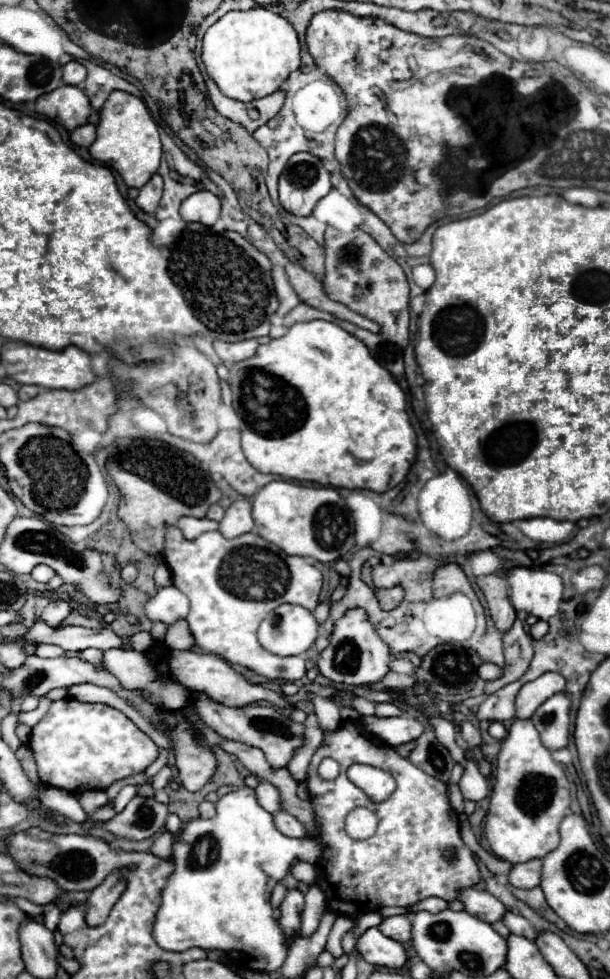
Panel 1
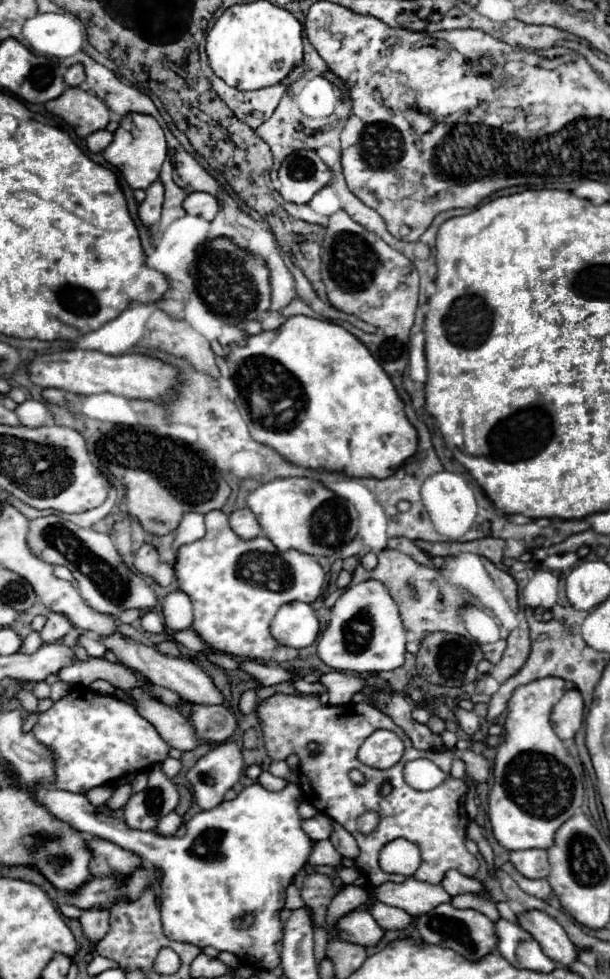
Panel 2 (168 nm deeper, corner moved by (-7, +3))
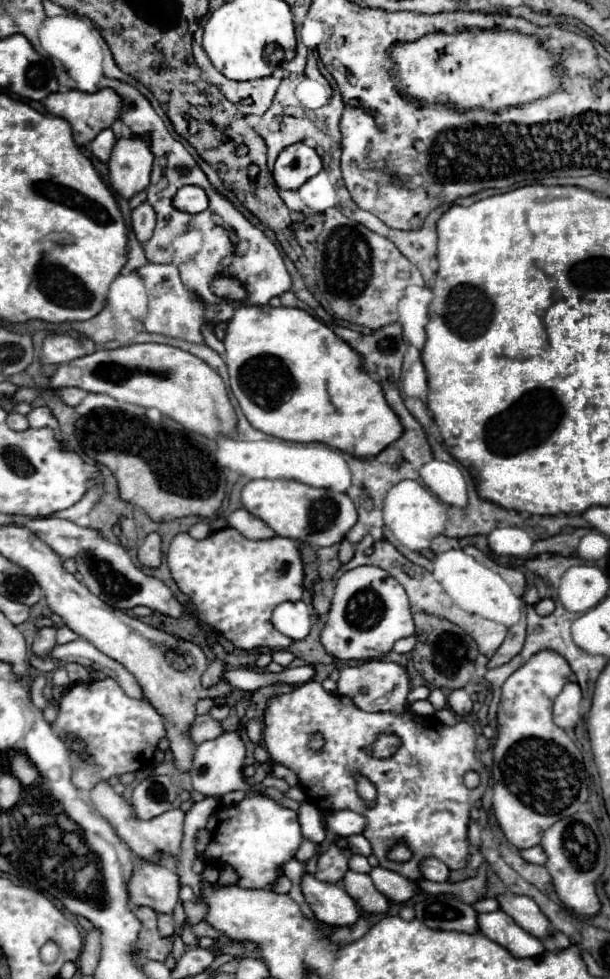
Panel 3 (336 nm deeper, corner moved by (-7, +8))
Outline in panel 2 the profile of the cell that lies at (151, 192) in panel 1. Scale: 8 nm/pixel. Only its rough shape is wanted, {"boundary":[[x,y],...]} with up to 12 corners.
{"boundary":[[157,180],[147,188],[139,206],[139,220],[151,228],[159,222],[163,184]]}

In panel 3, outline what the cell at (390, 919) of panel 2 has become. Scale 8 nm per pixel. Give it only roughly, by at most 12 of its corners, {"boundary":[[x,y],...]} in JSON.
{"boundary":[[347,871],[343,887],[365,913],[385,915],[389,901],[369,875]]}

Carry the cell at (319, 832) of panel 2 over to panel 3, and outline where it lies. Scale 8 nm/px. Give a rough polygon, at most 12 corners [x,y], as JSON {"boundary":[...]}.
{"boundary":[[333,811],[325,825],[339,837],[361,833],[365,819],[359,813]]}

